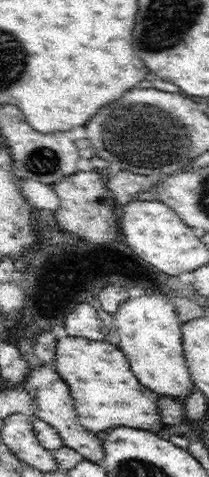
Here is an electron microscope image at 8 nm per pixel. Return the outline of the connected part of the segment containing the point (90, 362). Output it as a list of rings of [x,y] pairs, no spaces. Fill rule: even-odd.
[[[67,335],[56,340],[53,366],[68,384],[70,394],[76,402],[75,411],[80,424],[86,430],[104,435],[105,430],[112,426],[132,426],[158,433],[165,427],[158,412],[156,392],[144,388],[140,380],[136,380],[116,341]]]

